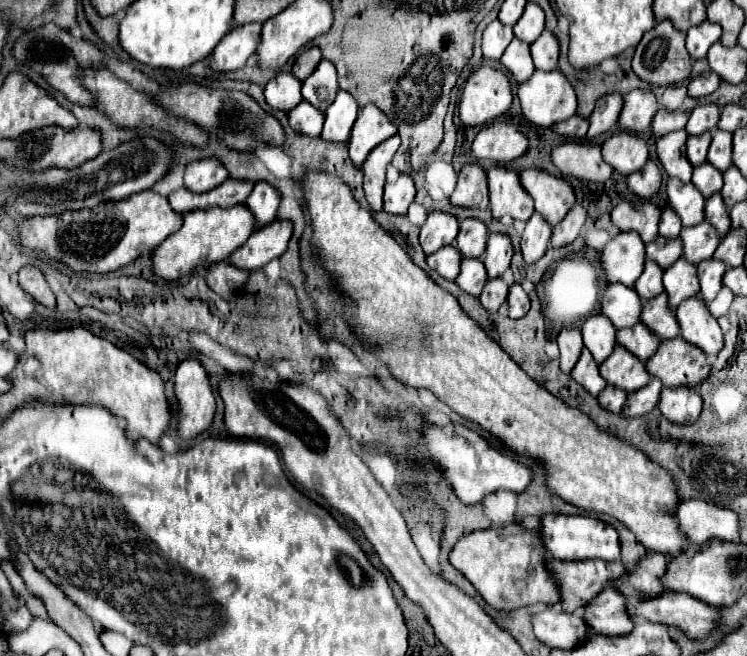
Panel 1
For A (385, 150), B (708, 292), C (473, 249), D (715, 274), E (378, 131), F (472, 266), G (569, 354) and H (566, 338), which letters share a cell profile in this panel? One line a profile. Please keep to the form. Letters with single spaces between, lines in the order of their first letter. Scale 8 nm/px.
A
B D
C
E
F
G H

